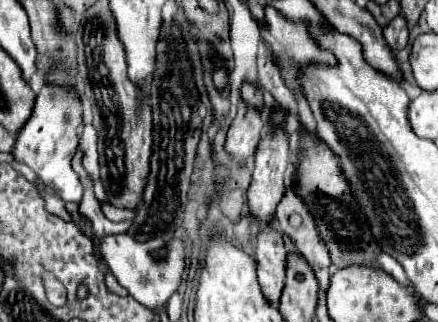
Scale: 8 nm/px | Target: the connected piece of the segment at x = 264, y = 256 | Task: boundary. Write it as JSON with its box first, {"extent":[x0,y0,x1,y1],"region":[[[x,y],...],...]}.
{"extent":[257,226,285,304],"region":[[[271,226],[259,232],[257,262],[261,292],[269,300],[269,304],[275,304],[279,302],[285,284],[285,240]]]}

